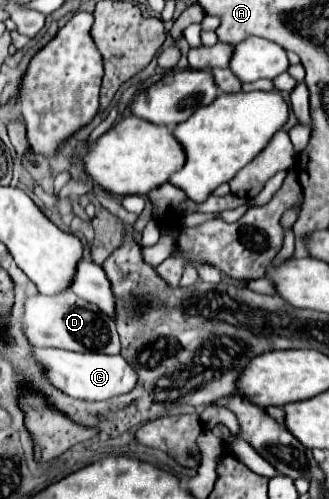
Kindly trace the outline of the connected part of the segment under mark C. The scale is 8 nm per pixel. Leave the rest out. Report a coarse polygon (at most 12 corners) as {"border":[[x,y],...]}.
{"border":[[35,349],[49,381],[85,401],[131,393],[121,355]]}

